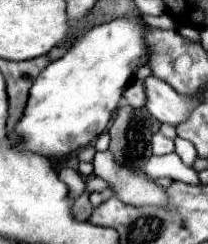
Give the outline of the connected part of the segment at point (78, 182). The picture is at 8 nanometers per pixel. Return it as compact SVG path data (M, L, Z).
M61 169L61 171L59 171L59 179L69 185L69 191L71 191L69 195L71 195L71 199L79 197L79 195L83 193L83 189L85 189L83 177L81 177L75 169Z

